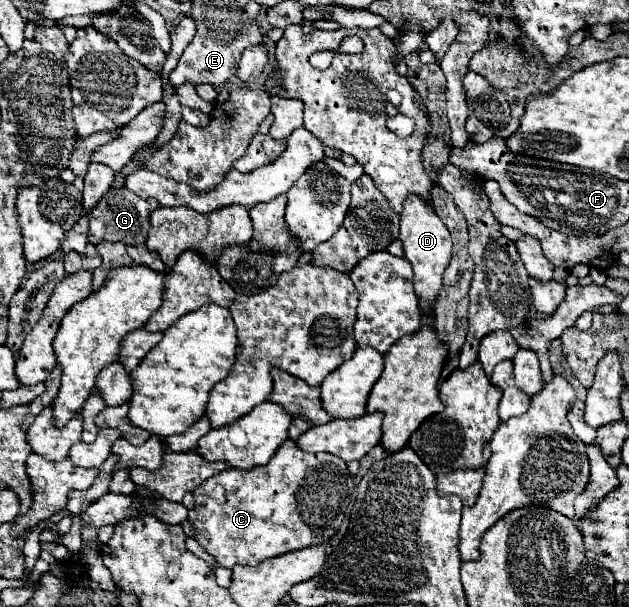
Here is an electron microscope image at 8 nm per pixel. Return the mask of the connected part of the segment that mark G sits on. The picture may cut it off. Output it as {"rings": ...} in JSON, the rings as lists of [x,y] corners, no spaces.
{"rings":[[[109,189],[99,205],[89,211],[89,243],[121,241],[125,245],[143,245],[149,233],[149,215],[159,207],[155,199],[141,199],[135,193],[123,189]]]}

